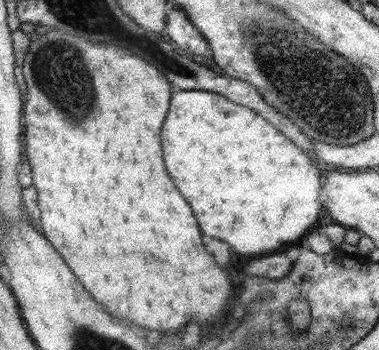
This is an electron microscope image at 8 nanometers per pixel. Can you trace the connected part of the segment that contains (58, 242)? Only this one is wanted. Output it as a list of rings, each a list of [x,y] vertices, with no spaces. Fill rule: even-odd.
[[[50,28],[41,37],[34,37],[24,63],[22,72],[27,85],[23,115],[25,156],[32,165],[34,186],[38,189],[38,202],[42,213],[41,230],[46,238],[61,255],[65,255],[64,260],[69,267],[72,267],[75,275],[81,279],[81,283],[87,287],[87,291],[99,303],[105,303],[107,311],[113,313],[113,317],[125,319],[139,327],[149,327],[149,331],[159,329],[159,327],[177,329],[177,327],[187,325],[189,321],[197,321],[199,325],[205,325],[205,327],[215,325],[223,317],[223,313],[219,313],[219,311],[223,311],[229,301],[231,283],[229,283],[227,275],[215,265],[213,257],[209,253],[205,253],[205,249],[201,245],[197,221],[195,221],[189,205],[183,201],[179,191],[173,187],[169,175],[165,173],[163,161],[161,161],[159,129],[165,119],[165,113],[168,113],[167,107],[171,105],[169,103],[169,95],[171,95],[169,81],[151,64],[145,63],[145,60],[139,59],[125,49],[65,35],[55,28]]]

